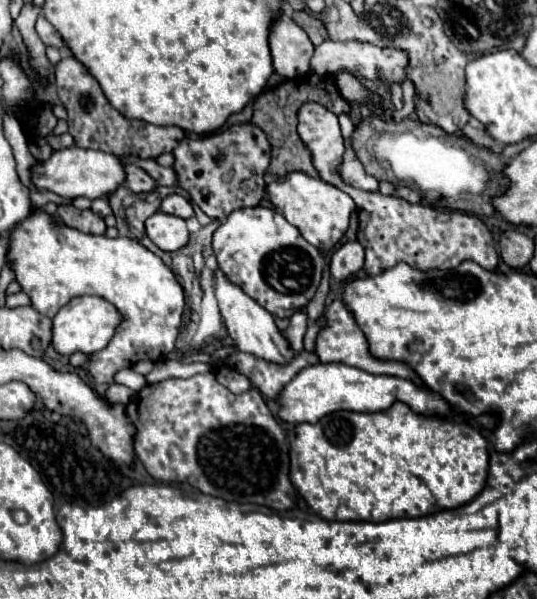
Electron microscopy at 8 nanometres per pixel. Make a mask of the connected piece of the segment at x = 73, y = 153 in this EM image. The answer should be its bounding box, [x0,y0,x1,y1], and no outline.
[32,146,124,200]

